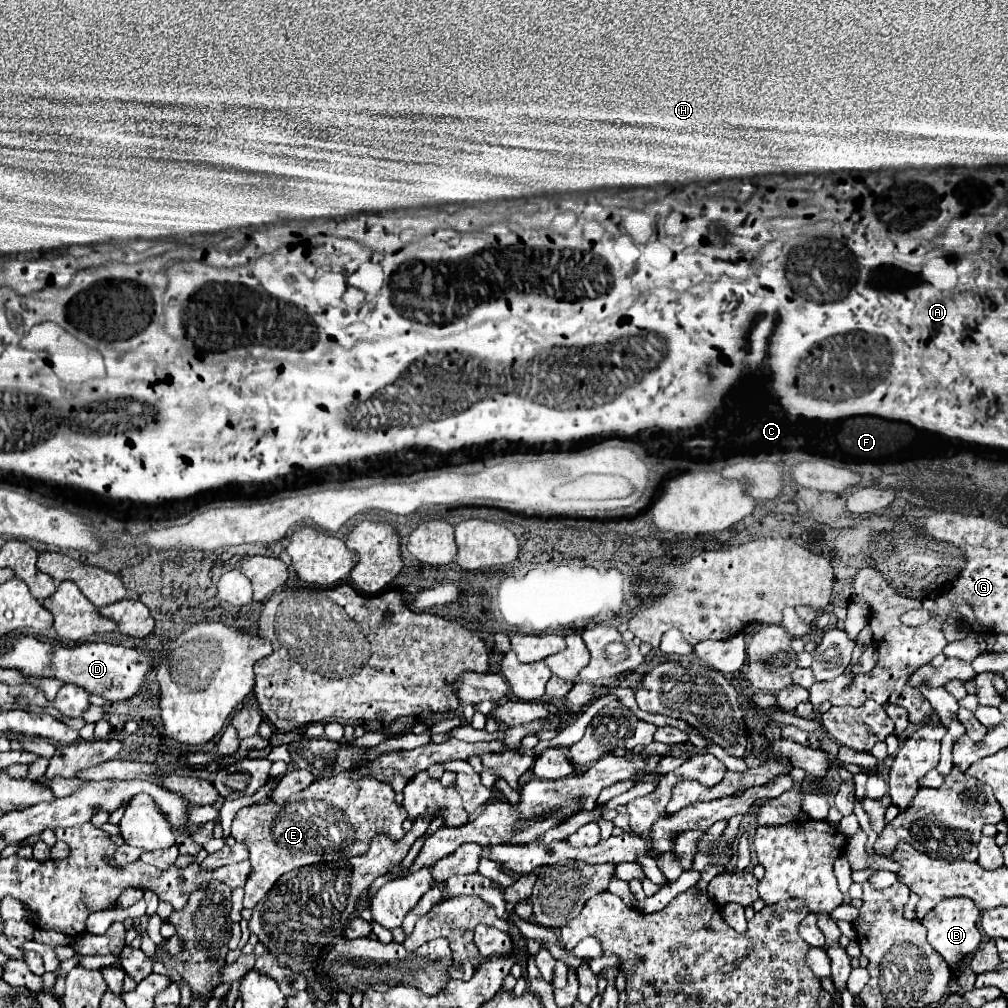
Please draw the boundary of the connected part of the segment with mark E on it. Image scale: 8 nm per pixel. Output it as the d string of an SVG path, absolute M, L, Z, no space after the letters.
M347 771L335 775L335 779L313 781L285 805L265 801L243 807L233 819L231 833L237 841L245 841L251 853L253 871L245 883L245 905L261 901L283 873L303 865L335 863L343 857L365 853L377 833L401 839L405 817L407 811L397 807L395 791L387 783L377 779L351 781Z

